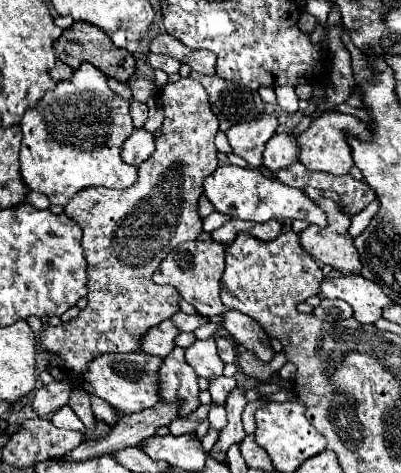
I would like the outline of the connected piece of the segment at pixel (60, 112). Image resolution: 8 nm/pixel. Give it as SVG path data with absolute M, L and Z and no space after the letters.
M82 64L78 70L74 70L72 80L56 84L52 92L46 92L40 104L36 104L32 112L24 114L24 118L20 120L20 128L24 134L20 150L20 174L24 176L28 188L46 194L52 204L64 206L80 188L106 186L122 190L130 188L138 180L138 168L126 164L120 154L124 140L134 128L130 116L130 102L116 96L108 88L106 76L92 64Z

